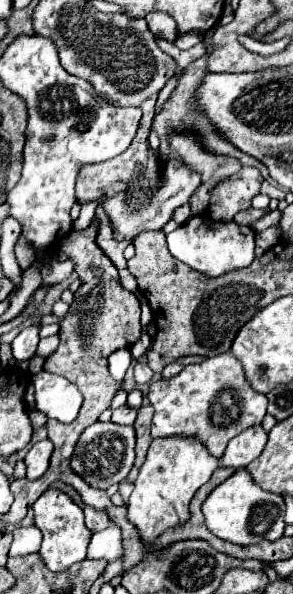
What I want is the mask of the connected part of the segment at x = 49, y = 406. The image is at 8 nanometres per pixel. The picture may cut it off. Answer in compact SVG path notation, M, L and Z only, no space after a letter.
M41 370L33 378L33 388L37 410L45 412L49 418L69 424L79 414L83 398L69 380Z

